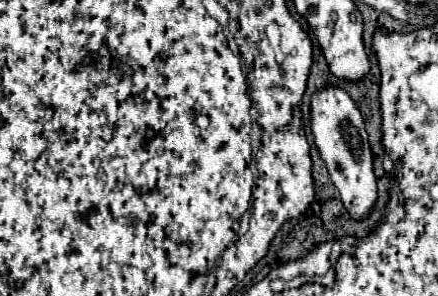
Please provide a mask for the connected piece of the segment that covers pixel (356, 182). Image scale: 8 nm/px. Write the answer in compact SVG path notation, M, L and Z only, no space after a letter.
M325 85L311 97L311 131L315 137L315 145L331 175L331 181L339 189L339 197L345 209L351 213L353 219L367 217L373 203L377 201L373 155L367 141L363 117L345 89Z

